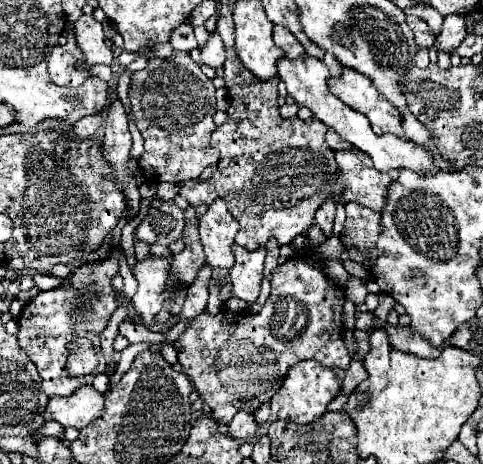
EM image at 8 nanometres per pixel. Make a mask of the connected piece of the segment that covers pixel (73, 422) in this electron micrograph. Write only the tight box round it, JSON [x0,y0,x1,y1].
[45,384,103,430]

